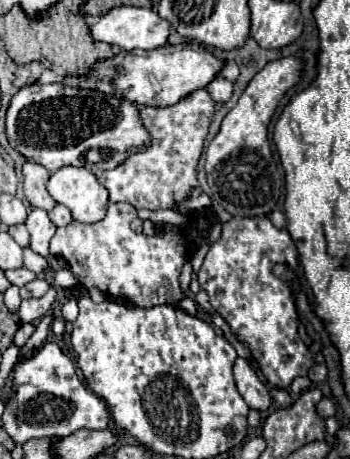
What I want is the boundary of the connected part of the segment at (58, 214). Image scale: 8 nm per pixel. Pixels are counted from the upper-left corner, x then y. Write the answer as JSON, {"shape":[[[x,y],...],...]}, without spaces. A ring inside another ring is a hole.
{"shape":[[[57,204],[51,212],[49,212],[49,218],[55,226],[67,226],[73,218],[71,218],[71,212],[63,206],[63,204]]]}

